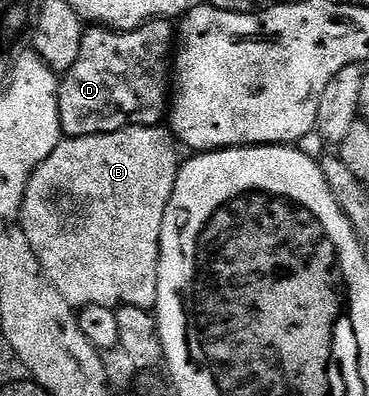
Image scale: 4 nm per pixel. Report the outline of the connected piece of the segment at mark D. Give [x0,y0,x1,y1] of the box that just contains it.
[57,18,175,139]

